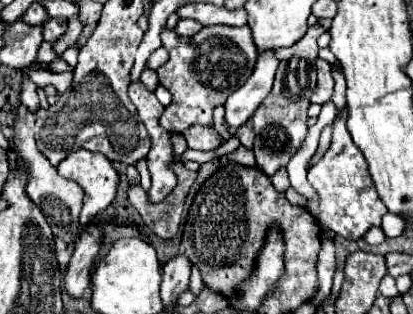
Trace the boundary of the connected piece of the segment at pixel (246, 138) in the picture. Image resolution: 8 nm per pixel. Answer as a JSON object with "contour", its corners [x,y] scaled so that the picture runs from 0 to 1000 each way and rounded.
{"contour":[[[593,392],[588,404],[579,404],[564,430],[574,430],[584,443],[584,462],[608,475],[613,468],[613,411],[608,411],[608,392]]]}

